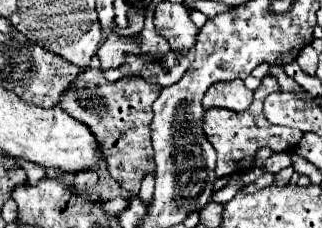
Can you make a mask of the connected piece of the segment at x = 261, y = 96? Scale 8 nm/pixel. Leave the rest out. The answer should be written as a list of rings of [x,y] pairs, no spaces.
[[[265,76],[263,84],[255,90],[253,104],[245,112],[231,112],[231,110],[215,108],[215,110],[207,110],[203,114],[203,130],[217,152],[217,168],[215,168],[217,178],[231,176],[235,172],[253,168],[255,154],[263,146],[269,146],[273,152],[285,152],[285,150],[291,150],[299,144],[299,140],[303,136],[301,130],[287,128],[287,126],[273,126],[271,122],[267,122],[267,118],[263,114],[263,100],[267,98],[267,94],[277,92],[277,90],[279,90],[279,84],[275,82],[275,78]]]

